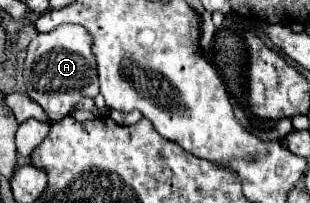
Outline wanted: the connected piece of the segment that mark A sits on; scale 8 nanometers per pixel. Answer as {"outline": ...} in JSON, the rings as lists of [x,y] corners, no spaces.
{"outline":[[[62,24],[54,28],[52,32],[34,36],[28,46],[26,60],[24,60],[24,86],[26,86],[28,96],[44,108],[44,112],[48,114],[52,122],[58,122],[60,118],[68,116],[70,110],[82,98],[96,98],[100,92],[100,86],[98,86],[96,56],[92,54],[92,36],[82,26],[76,26],[76,24]]]}

